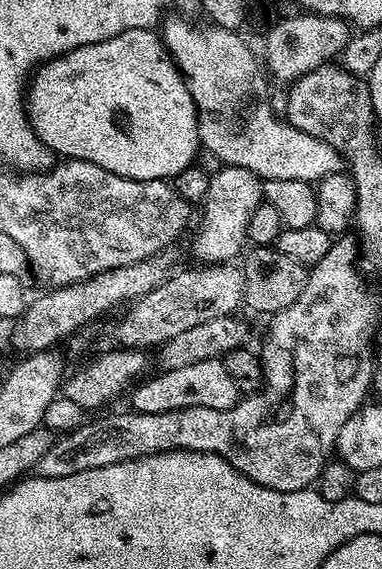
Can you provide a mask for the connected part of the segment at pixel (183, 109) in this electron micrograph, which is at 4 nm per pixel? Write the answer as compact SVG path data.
M153 28L121 30L119 36L42 62L27 82L27 113L31 128L54 155L99 164L99 168L131 180L172 180L183 168L194 165L193 157L201 146L197 105L160 33Z

